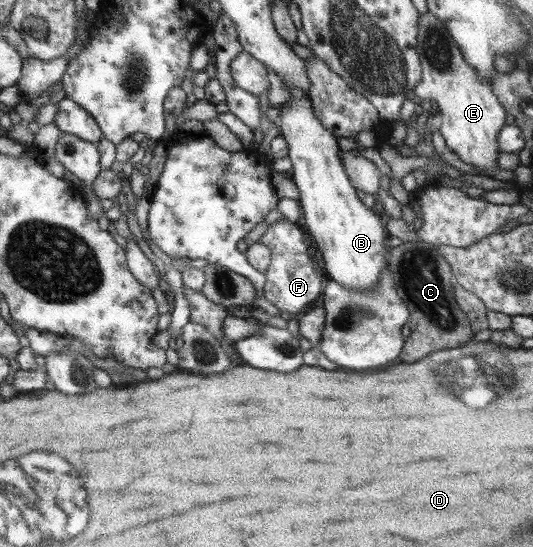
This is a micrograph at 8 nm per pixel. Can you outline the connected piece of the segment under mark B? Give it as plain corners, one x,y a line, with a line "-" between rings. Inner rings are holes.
288,85
287,88
290,92
290,98
286,103
279,105
278,125
281,130
280,135
288,144
287,155
293,166
289,177
299,190
299,203
304,212
304,224
316,242
318,250
322,252
325,269
332,281
356,290
374,288
378,284
381,270
388,265
385,252
387,230
384,230
380,216
376,216
372,210
368,210
362,204
362,200
356,196
355,186
353,182
350,182
351,178
343,165
337,136
318,120
309,93
292,85

